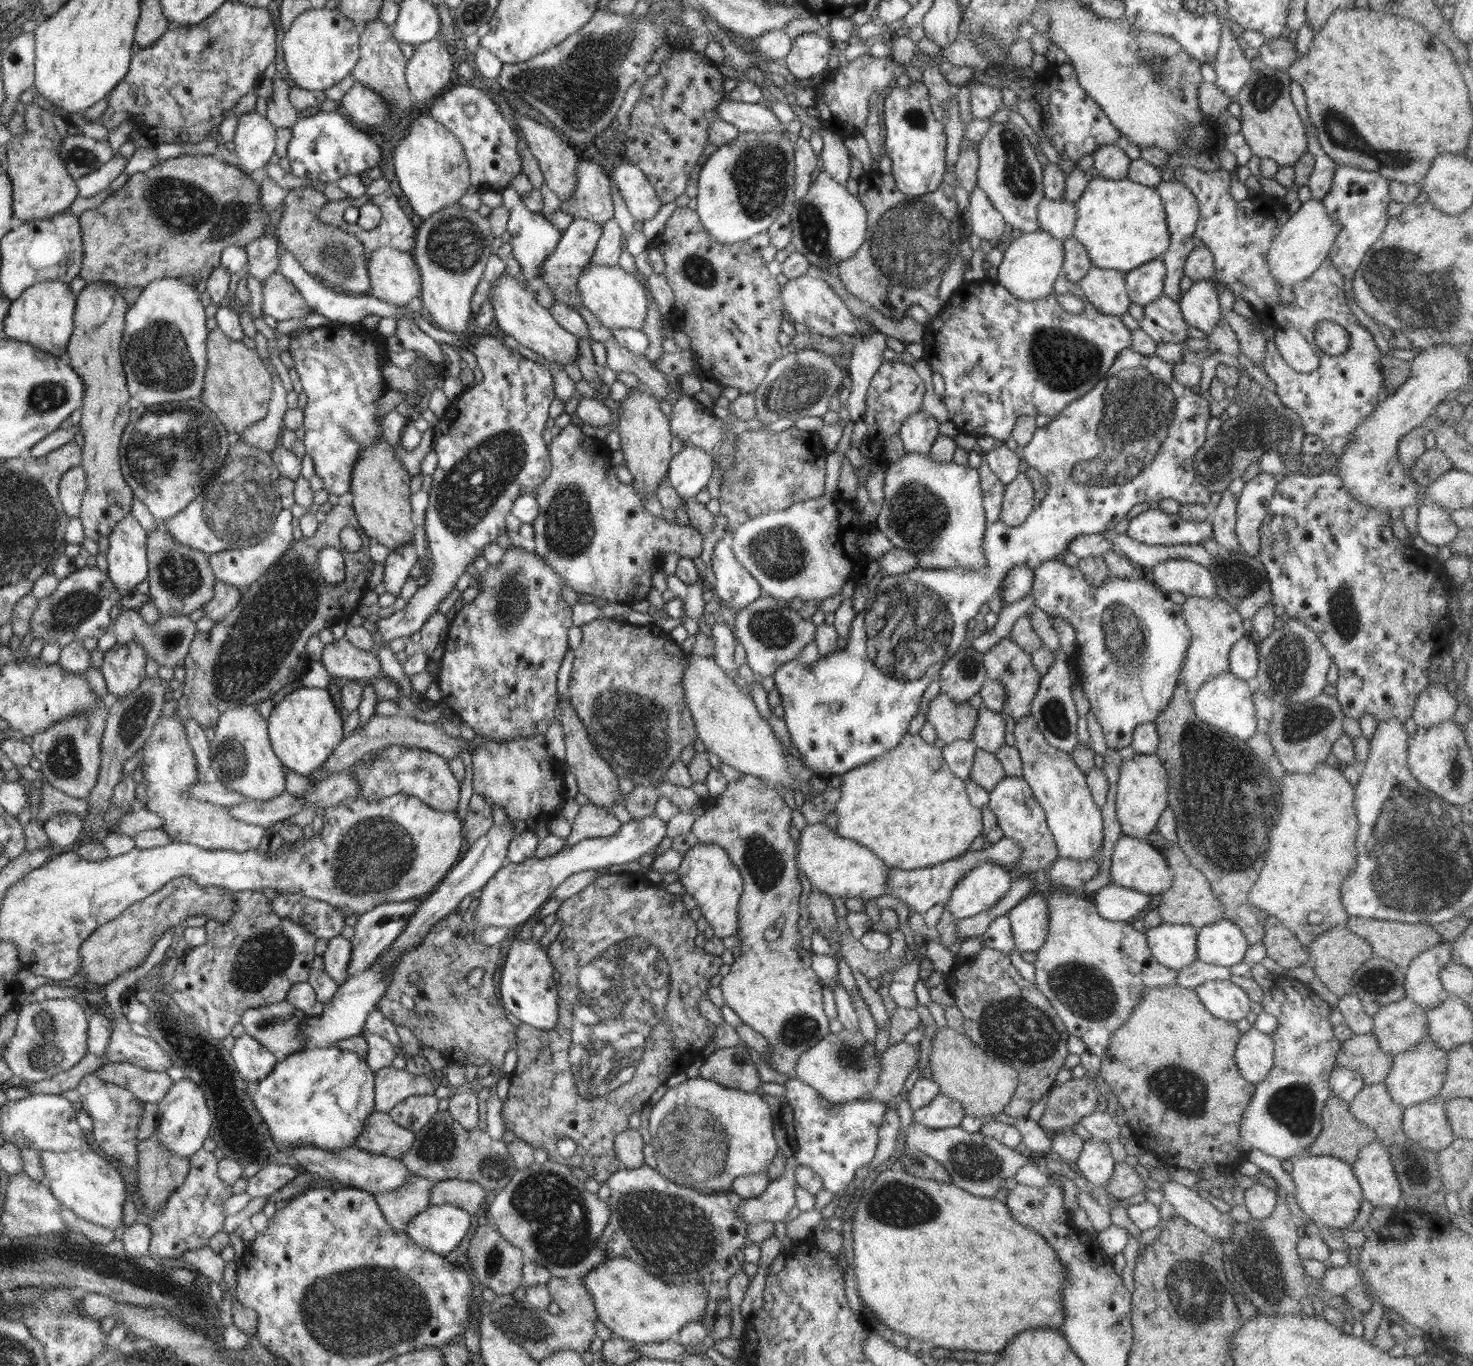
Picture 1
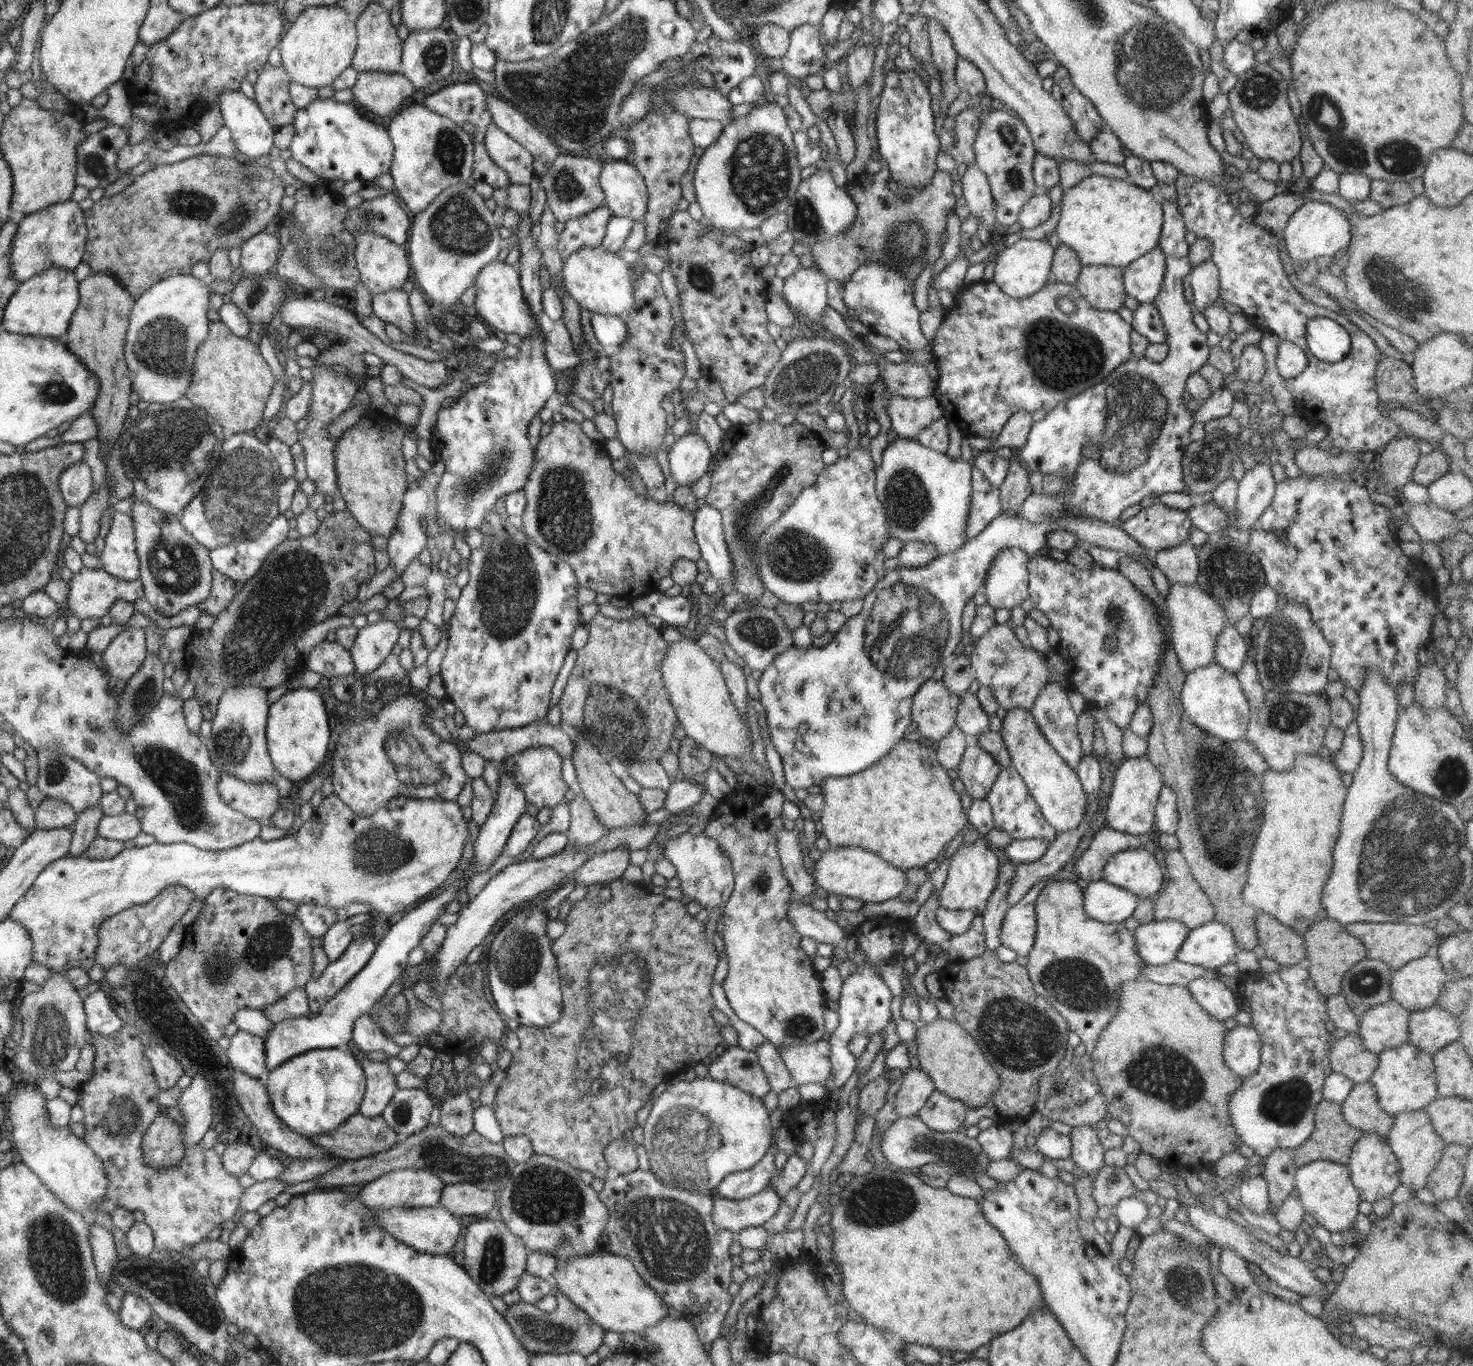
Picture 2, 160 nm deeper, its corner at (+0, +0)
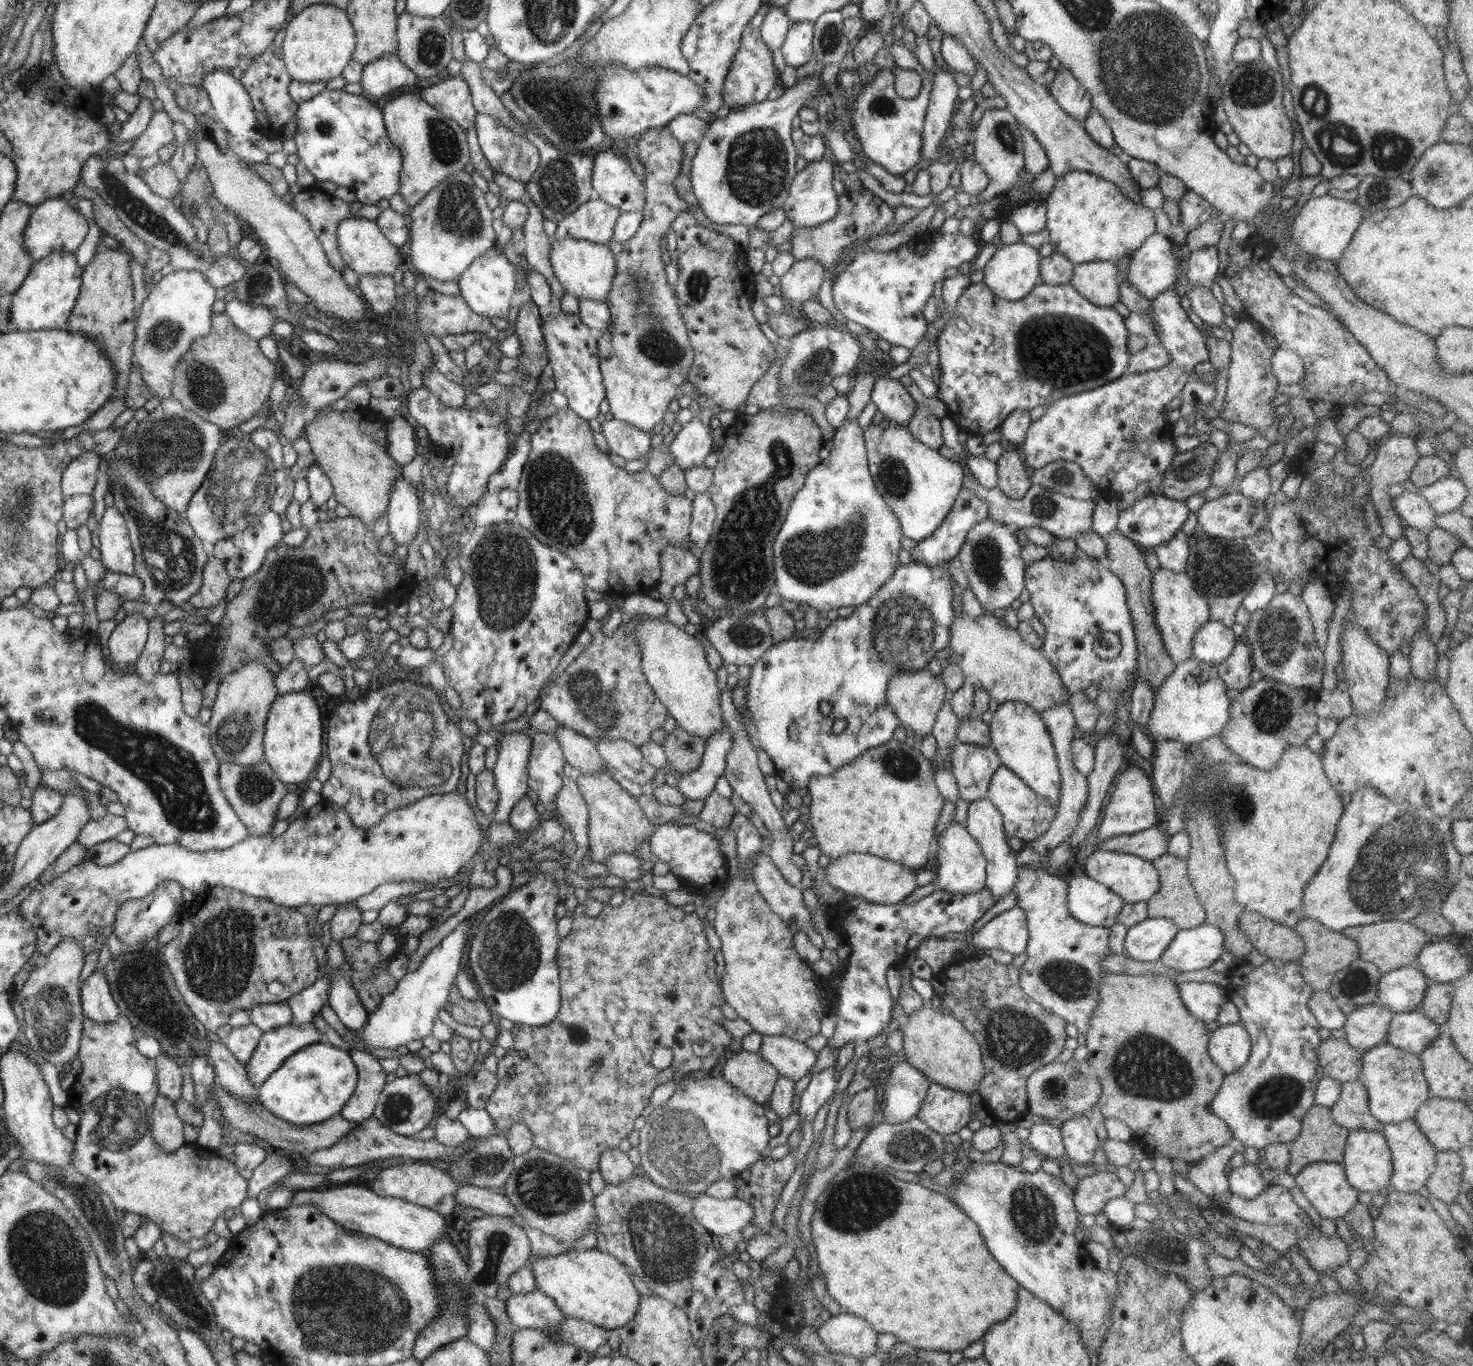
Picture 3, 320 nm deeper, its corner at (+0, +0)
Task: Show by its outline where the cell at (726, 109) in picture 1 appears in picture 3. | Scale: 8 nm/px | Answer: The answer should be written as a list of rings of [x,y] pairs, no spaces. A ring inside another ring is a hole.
[[[608,67],[600,72],[596,94],[597,111],[602,130],[612,140],[642,134],[648,129],[659,129],[681,114],[691,114],[705,103],[704,93],[691,78],[664,67],[646,67],[632,70]]]

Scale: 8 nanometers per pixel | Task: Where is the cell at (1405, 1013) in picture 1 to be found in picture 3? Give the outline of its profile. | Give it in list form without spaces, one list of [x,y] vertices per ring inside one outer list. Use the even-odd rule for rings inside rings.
[[[1380,1004],[1358,1007],[1347,1014],[1343,1026],[1345,1040],[1361,1052],[1388,1043],[1388,1027],[1393,1014]]]

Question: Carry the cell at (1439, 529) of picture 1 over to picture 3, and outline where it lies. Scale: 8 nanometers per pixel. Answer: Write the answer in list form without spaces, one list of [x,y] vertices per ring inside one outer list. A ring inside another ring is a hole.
[[[1402,491],[1392,499],[1392,508],[1403,520],[1404,525],[1416,530],[1430,532],[1435,526],[1437,512],[1420,494]]]

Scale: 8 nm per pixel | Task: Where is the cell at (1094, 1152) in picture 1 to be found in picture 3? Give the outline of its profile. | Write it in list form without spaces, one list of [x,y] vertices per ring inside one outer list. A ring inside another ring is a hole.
[[[1074,1115],[1059,1125],[1065,1146],[1065,1160],[1080,1165],[1092,1164],[1101,1141],[1096,1135],[1095,1126],[1090,1123],[1089,1115]]]

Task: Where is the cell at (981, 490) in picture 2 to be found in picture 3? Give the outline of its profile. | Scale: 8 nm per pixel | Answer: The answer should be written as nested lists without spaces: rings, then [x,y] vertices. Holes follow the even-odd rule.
[[[961,488],[950,512],[948,512],[947,517],[944,518],[938,530],[934,531],[928,538],[917,542],[917,548],[915,548],[914,552],[911,552],[912,561],[928,567],[934,567],[948,561],[953,562],[961,544],[965,541],[968,531],[976,523],[990,518],[987,508],[988,505],[983,500],[980,500],[971,490]]]

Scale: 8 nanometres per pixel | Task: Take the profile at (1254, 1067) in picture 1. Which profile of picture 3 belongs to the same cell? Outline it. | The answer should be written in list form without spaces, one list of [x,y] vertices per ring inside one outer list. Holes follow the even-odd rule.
[[[1240,1023],[1219,1025],[1211,1032],[1208,1044],[1210,1058],[1225,1073],[1241,1069],[1251,1053],[1252,1038]]]

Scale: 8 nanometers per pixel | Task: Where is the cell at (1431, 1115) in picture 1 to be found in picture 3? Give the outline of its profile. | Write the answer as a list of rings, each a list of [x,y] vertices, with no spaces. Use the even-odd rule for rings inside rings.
[[[1413,1118],[1385,1124],[1382,1133],[1392,1153],[1393,1171],[1389,1184],[1394,1186],[1394,1191],[1406,1193],[1424,1191],[1428,1177],[1435,1170],[1437,1150],[1434,1145],[1426,1138]]]

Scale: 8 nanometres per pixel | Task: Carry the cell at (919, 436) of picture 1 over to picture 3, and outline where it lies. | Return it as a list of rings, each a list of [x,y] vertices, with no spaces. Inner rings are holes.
[[[885,374],[876,378],[871,392],[871,401],[882,412],[885,421],[908,426],[912,414],[919,407],[901,380]]]

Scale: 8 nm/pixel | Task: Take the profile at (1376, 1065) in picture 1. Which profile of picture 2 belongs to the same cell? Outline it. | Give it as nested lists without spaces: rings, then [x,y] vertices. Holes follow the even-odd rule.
[[[1350,1032],[1336,1039],[1328,1059],[1334,1073],[1343,1074],[1356,1084],[1370,1080],[1379,1063],[1378,1053],[1364,1049],[1360,1034]]]

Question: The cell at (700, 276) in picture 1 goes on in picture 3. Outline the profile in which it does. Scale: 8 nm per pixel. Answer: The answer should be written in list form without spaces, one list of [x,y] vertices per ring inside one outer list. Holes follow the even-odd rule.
[[[679,212],[671,228],[676,235],[678,253],[679,275],[675,298],[694,354],[687,381],[696,387],[697,398],[708,398],[709,402],[718,404],[723,410],[740,412],[754,384],[772,368],[774,362],[778,362],[775,346],[766,339],[752,312],[751,305],[756,297],[755,274],[745,270],[746,250],[740,243],[698,224],[692,212]]]

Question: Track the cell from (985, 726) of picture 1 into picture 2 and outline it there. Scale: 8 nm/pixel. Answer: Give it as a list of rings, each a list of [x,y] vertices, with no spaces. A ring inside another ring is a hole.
[[[966,692],[961,696],[955,725],[968,736],[971,742],[974,738],[977,740],[977,736],[984,731],[989,730],[988,717],[975,694]]]

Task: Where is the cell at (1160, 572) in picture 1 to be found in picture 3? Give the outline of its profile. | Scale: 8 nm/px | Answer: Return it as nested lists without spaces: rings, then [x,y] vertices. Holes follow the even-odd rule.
[[[1180,529],[1168,542],[1155,546],[1151,551],[1158,557],[1162,568],[1171,572],[1184,573],[1190,556],[1190,541]]]

